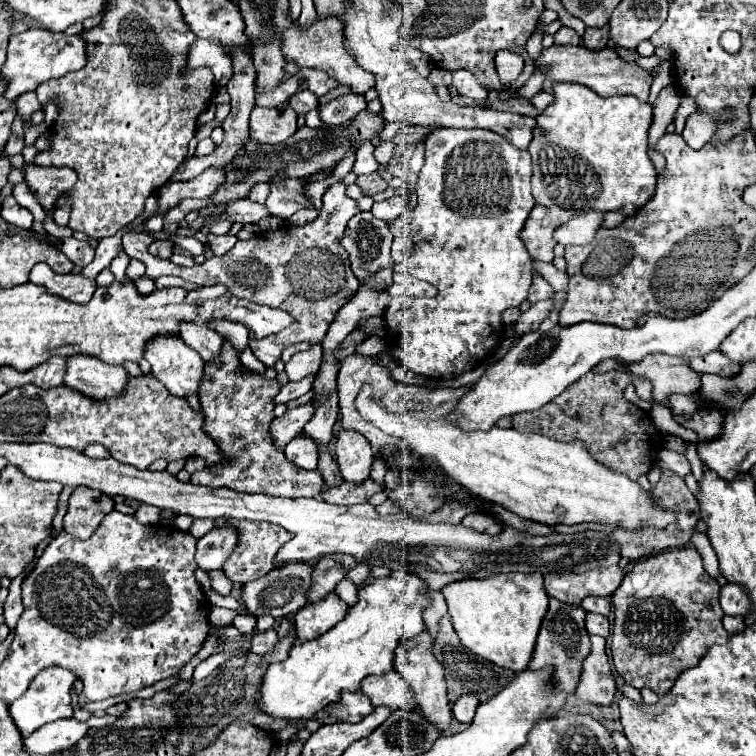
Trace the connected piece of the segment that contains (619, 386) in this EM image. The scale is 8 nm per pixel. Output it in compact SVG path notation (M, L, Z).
M590 370L586 376L570 384L570 388L560 396L550 400L550 404L544 404L534 412L512 414L512 428L518 428L520 432L540 432L562 442L582 440L592 458L600 464L636 480L654 466L652 460L660 452L660 432L656 434L654 422L646 412L624 398L622 392L630 382L630 376L624 372L610 370L600 374Z

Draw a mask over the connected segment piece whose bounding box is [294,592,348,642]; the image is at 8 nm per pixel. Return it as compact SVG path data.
M328 592L318 604L306 604L294 616L298 640L314 640L316 636L328 632L346 616L346 612L348 604L336 592Z

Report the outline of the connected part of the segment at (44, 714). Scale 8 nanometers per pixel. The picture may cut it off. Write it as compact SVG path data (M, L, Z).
M56 666L54 668L46 668L32 680L28 690L8 706L8 712L10 712L14 724L18 726L20 734L24 738L30 736L36 728L44 726L48 722L54 722L54 720L60 720L60 718L70 718L74 714L72 704L70 704L72 702L70 688L72 688L74 682L76 682L76 674L72 674L70 670L56 668Z

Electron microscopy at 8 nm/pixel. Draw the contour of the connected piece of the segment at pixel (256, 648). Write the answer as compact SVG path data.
M270 628L270 630L266 630L266 632L258 632L258 634L254 634L254 638L252 638L252 652L254 654L266 654L266 652L270 652L272 648L274 648L274 644L278 642L278 636L276 636L276 632Z

